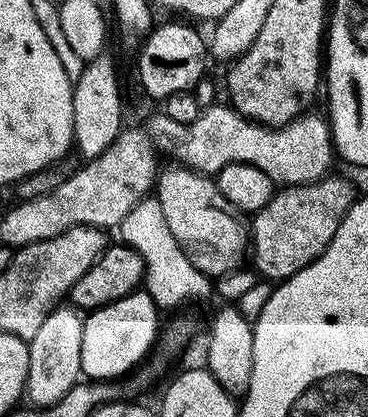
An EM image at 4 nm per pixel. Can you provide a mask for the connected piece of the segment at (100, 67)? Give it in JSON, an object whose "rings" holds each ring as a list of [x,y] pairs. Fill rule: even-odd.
{"rings":[[[110,51],[88,61],[73,87],[73,136],[77,150],[90,160],[101,156],[117,140],[123,124],[123,100],[115,60]]]}

